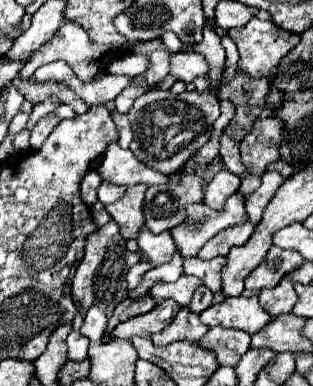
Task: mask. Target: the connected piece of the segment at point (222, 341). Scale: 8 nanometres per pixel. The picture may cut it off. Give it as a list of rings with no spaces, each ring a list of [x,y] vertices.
[[[211,327],[207,335],[199,341],[201,347],[211,349],[217,353],[219,365],[235,367],[243,353],[249,351],[251,335],[237,329],[225,329],[225,327]]]

